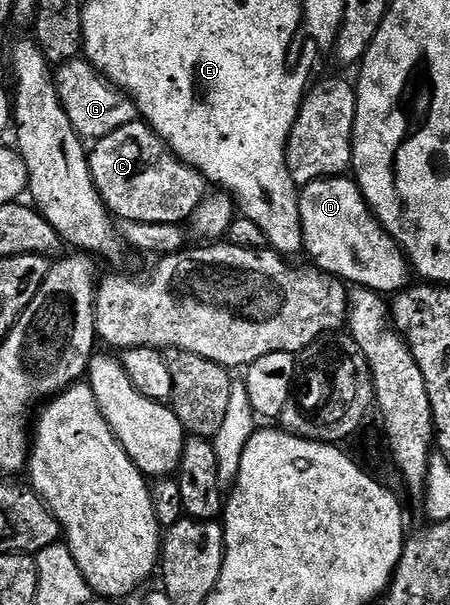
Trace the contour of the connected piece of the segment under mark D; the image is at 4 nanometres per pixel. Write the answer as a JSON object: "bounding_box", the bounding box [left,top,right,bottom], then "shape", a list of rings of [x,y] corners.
{"bounding_box":[299,177,409,293],"shape":[[[351,177],[318,179],[306,184],[299,192],[299,220],[303,226],[303,251],[312,259],[314,266],[327,275],[343,280],[344,284],[368,287],[380,293],[399,293],[408,286],[409,264],[403,248],[382,227],[365,201],[359,184]]]}

